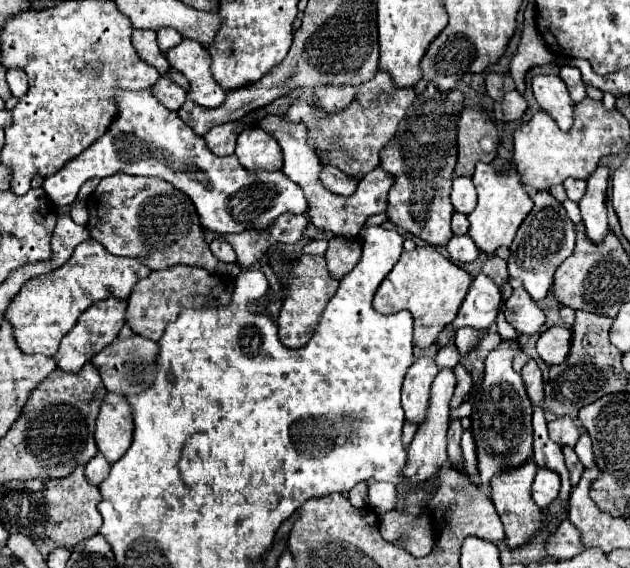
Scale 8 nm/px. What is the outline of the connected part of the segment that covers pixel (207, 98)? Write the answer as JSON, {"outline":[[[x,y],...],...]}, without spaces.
{"outline":[[[182,39],[180,45],[166,53],[170,67],[184,73],[190,83],[188,97],[202,107],[220,107],[228,91],[212,77],[210,53],[194,39]]]}

